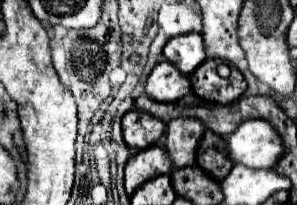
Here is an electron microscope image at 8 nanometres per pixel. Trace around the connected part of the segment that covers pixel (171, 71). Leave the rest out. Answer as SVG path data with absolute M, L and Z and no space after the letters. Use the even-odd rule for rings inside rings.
M170 62L156 64L146 82L146 96L156 102L176 102L190 92L188 76L180 74Z

